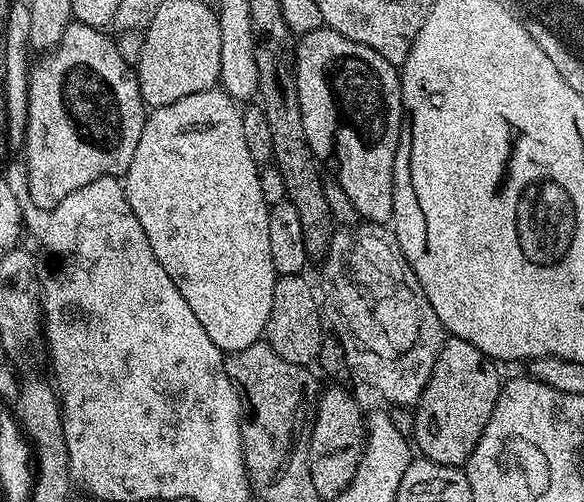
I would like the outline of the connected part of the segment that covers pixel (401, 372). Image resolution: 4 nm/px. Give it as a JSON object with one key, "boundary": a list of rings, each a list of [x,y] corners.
{"boundary":[[[367,222],[337,227],[320,265],[320,280],[328,291],[328,300],[333,310],[340,312],[338,339],[344,349],[347,367],[352,367],[382,399],[389,400],[389,405],[415,405],[426,382],[430,382],[446,333],[418,278],[412,275],[412,267],[402,254],[395,231],[388,224]]]}

